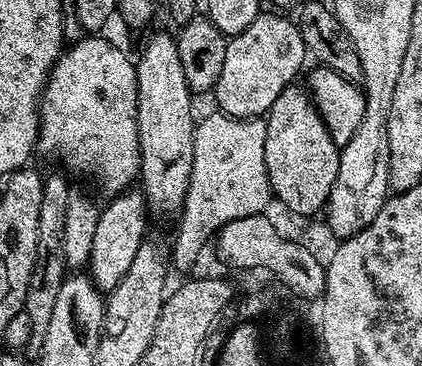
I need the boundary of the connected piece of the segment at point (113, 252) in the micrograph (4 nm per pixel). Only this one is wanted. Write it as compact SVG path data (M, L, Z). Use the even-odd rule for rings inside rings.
M131 188L121 194L115 194L107 202L110 203L101 207L88 263L88 277L103 292L114 290L116 284L124 280L124 272L128 272L132 260L136 257L136 248L140 248L140 244L148 238L148 207L145 197L137 189Z

